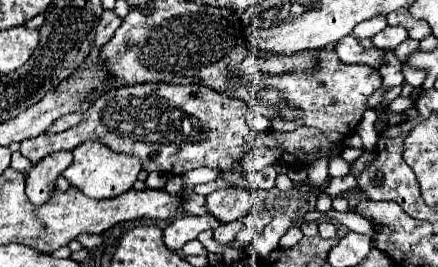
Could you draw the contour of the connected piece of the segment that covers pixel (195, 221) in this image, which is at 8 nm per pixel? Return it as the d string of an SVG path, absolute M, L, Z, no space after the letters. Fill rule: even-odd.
M182 215L178 219L174 219L166 229L164 229L164 243L168 249L178 251L184 247L186 241L196 239L202 231L206 229L216 229L220 227L220 221L214 219L212 215L202 215L202 217L194 217L194 215Z

